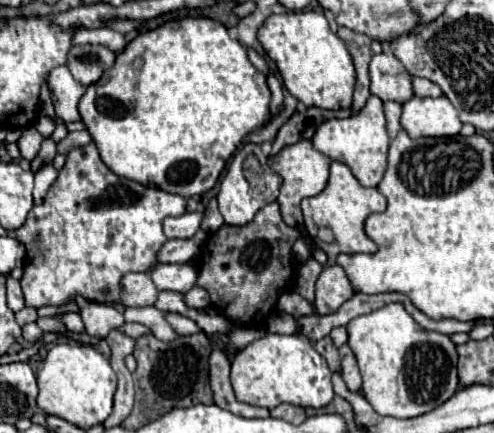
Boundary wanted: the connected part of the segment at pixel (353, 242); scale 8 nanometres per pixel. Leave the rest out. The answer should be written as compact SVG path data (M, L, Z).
M334 161L330 165L330 179L324 191L316 197L302 201L304 227L310 239L328 255L328 263L334 263L340 253L376 253L378 245L364 233L364 221L372 213L382 213L386 209L386 199L378 189L366 189L352 175L350 167Z

